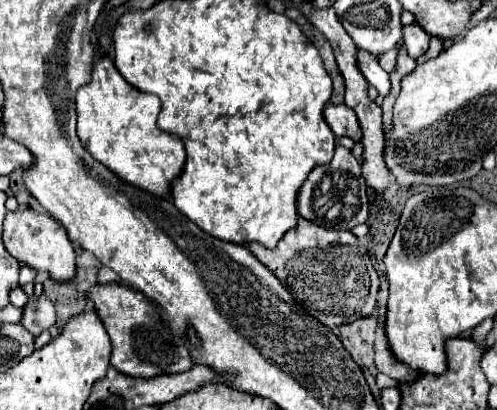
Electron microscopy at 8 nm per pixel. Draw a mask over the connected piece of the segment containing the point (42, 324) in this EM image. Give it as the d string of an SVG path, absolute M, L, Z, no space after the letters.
M47 295L31 297L23 307L21 325L35 337L55 325L55 307Z

